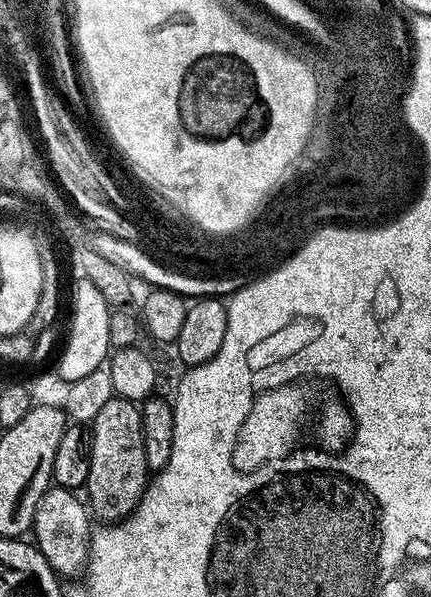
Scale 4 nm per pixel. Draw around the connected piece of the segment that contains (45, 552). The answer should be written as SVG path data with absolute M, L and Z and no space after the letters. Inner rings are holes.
M51 486L38 502L31 529L35 545L42 555L49 560L55 572L62 577L76 576L86 567L90 554L91 531L93 529L91 514L86 503L72 491L63 487ZM65 575L65 576L64 576Z

